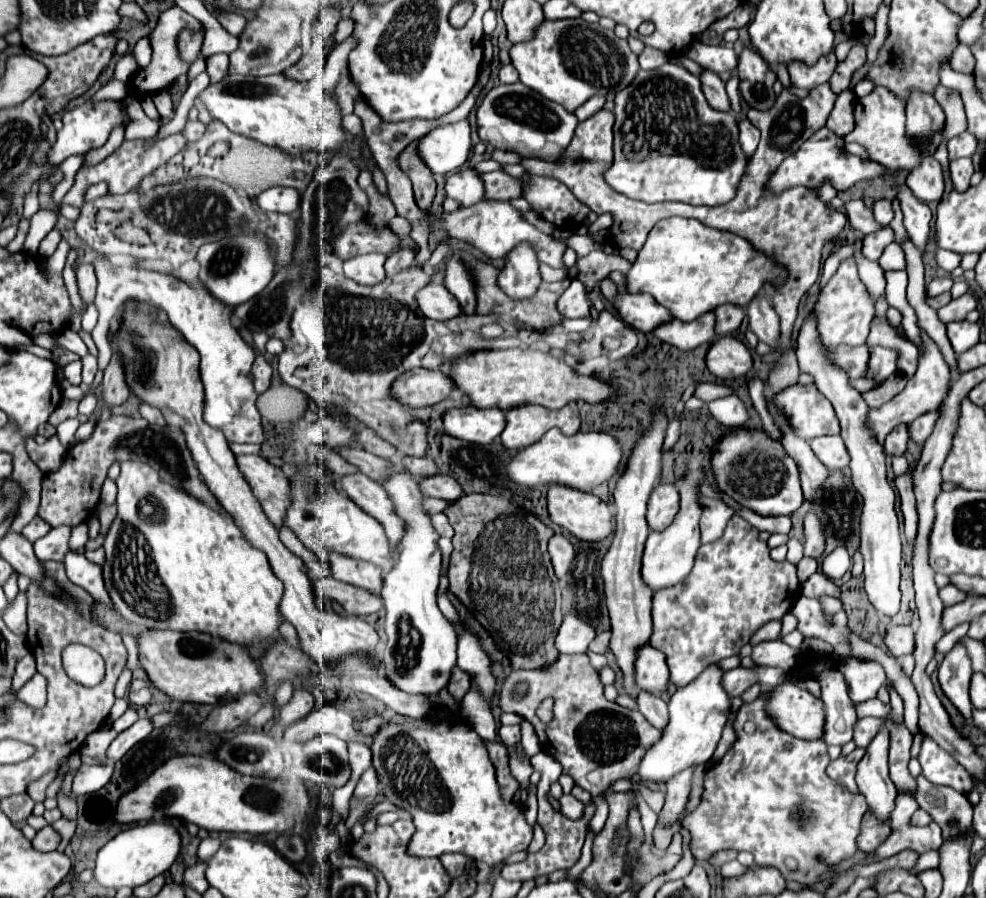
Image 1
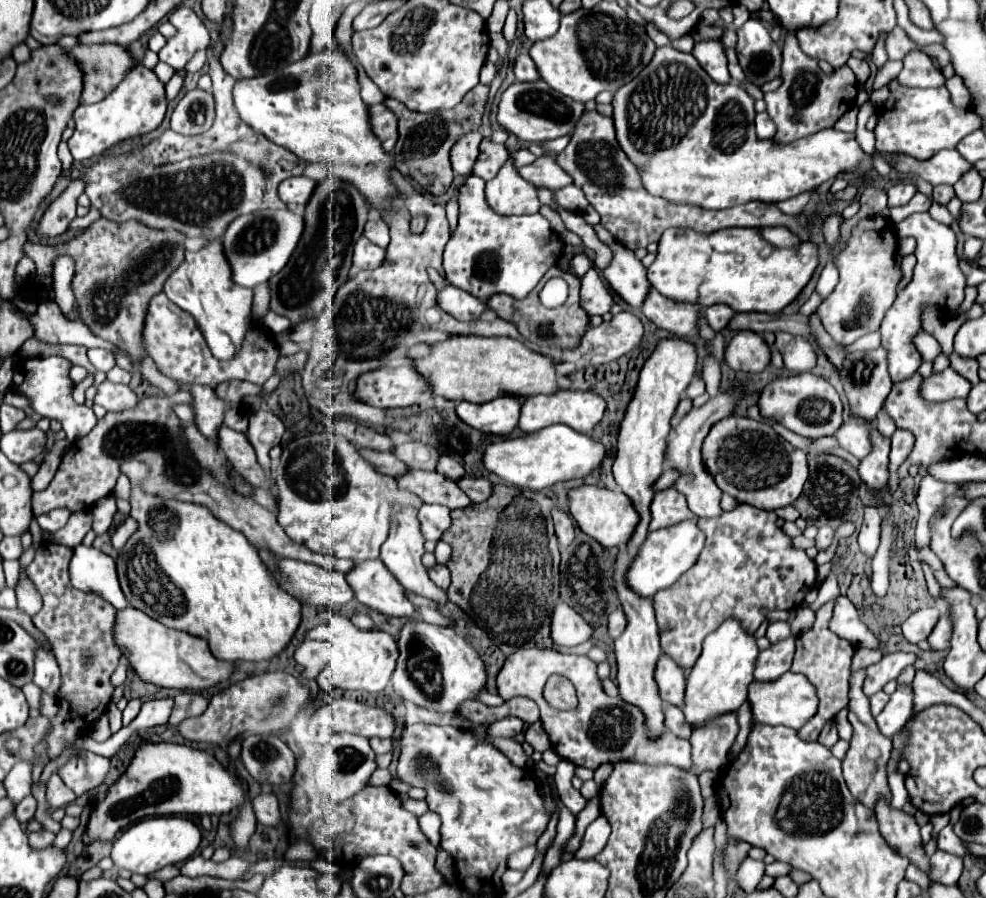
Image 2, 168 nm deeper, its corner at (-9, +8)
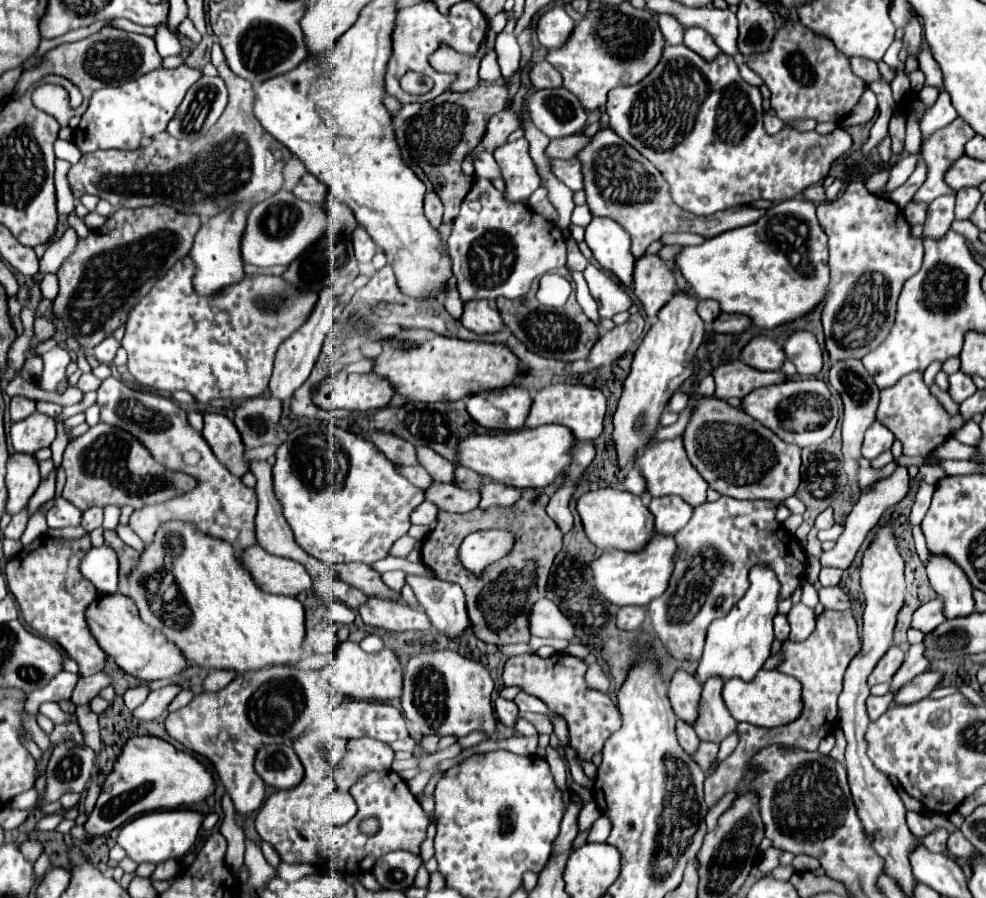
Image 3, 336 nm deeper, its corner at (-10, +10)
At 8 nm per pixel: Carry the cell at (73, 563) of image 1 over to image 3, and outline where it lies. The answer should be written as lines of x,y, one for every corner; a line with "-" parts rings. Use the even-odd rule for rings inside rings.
92,547
86,553
80,571
94,583
98,593
108,595
118,591
118,557
112,547

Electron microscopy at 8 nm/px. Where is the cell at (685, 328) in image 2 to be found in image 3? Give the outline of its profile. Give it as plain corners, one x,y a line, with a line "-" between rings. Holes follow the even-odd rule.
646,253
634,263
632,273
634,295
642,301
648,317
656,317
658,311
672,299
676,291
670,265
660,259
658,253

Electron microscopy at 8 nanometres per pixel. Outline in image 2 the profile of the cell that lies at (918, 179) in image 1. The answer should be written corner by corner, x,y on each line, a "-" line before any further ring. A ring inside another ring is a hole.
935,185
933,187
933,199
939,201
941,205
947,205
953,195
955,193
953,193
953,187
951,185

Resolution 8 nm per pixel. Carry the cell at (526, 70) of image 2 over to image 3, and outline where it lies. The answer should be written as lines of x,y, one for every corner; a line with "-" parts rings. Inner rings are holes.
542,61
542,63
538,63
538,65
532,67
530,81
532,81
532,85
536,89
554,89
554,87
562,85
560,73
548,61

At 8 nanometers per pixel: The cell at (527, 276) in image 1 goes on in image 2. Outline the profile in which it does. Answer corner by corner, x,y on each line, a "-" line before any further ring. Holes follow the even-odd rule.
471,175
465,185
459,189
459,225
453,231
445,253
443,253
443,269
445,277
451,285
461,287
463,291
475,295
479,301
487,301
493,293
507,293
515,299
527,297
535,289
535,285
541,281
541,277
557,263
557,259
563,255
563,241
561,237
551,229
549,221
541,215
521,215
521,217
501,217
491,211
491,207
485,201
485,181

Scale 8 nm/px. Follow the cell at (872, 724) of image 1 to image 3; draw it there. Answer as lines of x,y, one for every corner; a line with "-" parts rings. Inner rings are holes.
926,671
920,677
916,677
916,681
912,685
904,685
904,689
900,689
900,693
894,695
896,703
916,703
924,697
928,697
928,693
942,681
942,673
940,671

